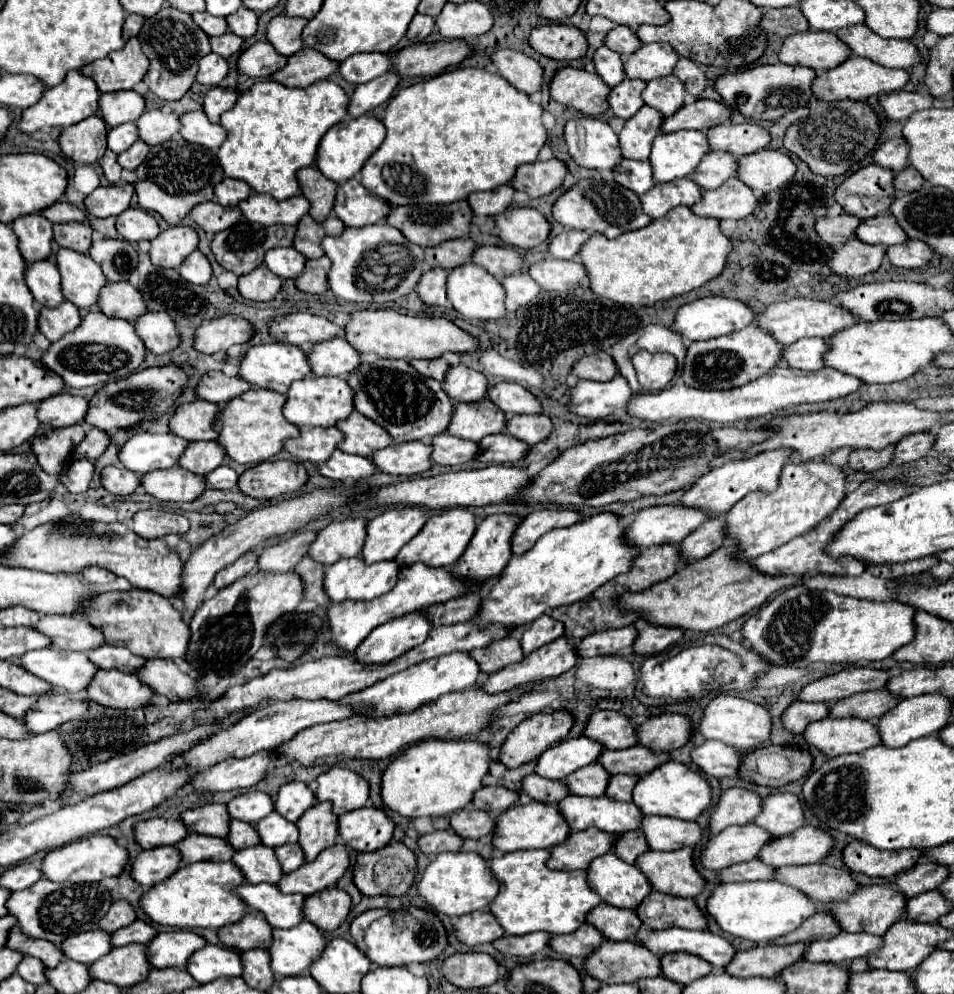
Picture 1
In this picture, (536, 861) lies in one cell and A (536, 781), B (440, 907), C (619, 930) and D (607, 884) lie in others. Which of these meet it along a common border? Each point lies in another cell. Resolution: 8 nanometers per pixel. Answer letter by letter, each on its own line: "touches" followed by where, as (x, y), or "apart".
A: apart
B: touches (496, 881)
C: touches (590, 910)
D: touches (592, 888)

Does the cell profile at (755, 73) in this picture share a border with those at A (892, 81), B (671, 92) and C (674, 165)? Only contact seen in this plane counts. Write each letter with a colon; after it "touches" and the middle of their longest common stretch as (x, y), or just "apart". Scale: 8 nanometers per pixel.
A: touches (811, 87)
B: apart
C: apart

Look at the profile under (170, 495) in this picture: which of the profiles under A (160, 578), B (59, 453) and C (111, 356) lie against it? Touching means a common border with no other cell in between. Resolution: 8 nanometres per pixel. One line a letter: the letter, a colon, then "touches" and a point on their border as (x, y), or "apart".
A: apart
B: apart
C: apart

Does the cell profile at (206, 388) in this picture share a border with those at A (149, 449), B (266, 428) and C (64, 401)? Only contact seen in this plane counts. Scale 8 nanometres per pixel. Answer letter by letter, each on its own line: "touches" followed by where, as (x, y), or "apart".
A: apart
B: touches (236, 396)
C: apart

